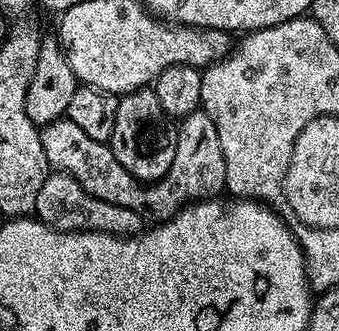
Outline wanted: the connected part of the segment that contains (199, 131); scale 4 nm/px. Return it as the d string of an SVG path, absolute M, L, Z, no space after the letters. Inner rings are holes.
M202 109L179 120L174 165L170 165L170 169L157 183L147 185L118 165L108 143L99 143L86 137L86 133L82 133L82 129L78 129L78 125L74 125L74 121L67 117L56 119L43 128L40 140L49 164L57 172L72 175L74 181L86 189L86 193L102 201L110 201L110 205L134 209L134 213L142 217L148 218L149 215L152 221L170 219L180 212L181 207L219 196L225 190L226 161L222 157L222 141L218 141L218 129L214 129L214 121L210 121Z

